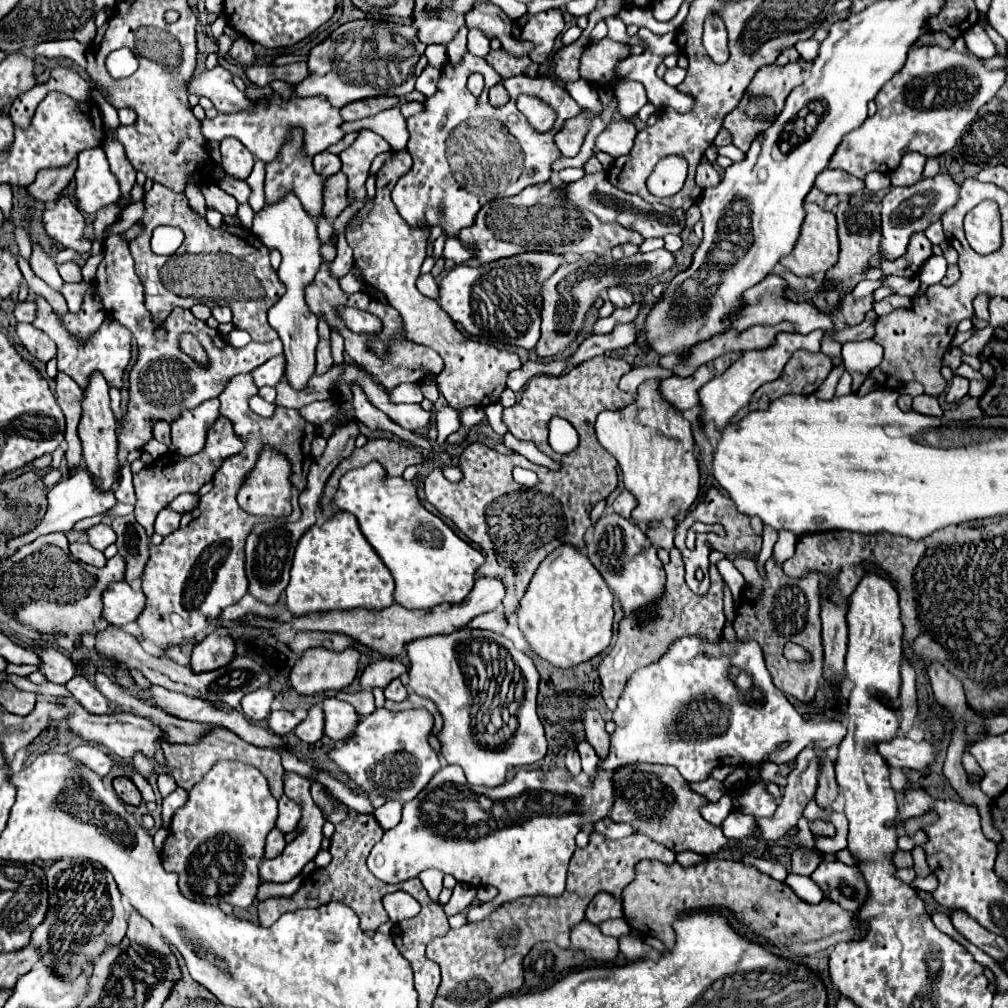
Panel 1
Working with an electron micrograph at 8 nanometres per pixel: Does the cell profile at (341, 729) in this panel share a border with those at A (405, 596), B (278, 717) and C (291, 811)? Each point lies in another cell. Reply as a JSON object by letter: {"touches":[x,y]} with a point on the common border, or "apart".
{"A":"apart","B":"apart","C":"apart"}

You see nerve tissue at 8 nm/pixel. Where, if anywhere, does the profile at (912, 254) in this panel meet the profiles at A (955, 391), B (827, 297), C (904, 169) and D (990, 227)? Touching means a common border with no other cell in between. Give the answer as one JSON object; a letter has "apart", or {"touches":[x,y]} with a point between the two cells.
{"A":"apart","B":{"touches":[880,269]},"C":"apart","D":"apart"}

